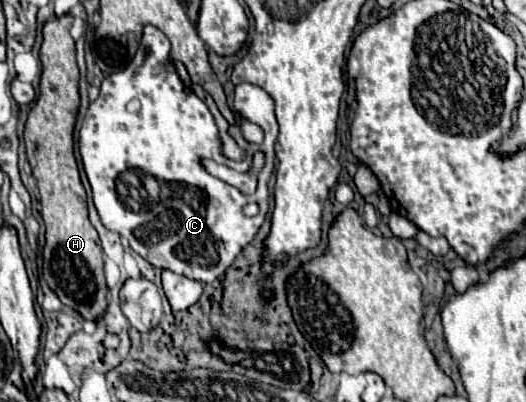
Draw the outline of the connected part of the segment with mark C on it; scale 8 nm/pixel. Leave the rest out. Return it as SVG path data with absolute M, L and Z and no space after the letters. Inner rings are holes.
M147 24L141 52L125 70L109 74L101 84L99 98L89 104L79 132L79 152L103 226L127 238L131 250L153 266L207 284L225 274L265 222L279 124L275 124L275 100L263 88L248 83L235 86L237 115L259 124L265 140L261 144L245 142L239 124L235 124L229 128L229 134L245 148L245 156L239 162L221 156L217 124L205 102L183 86L169 52L171 42L167 36ZM145 48L151 50L147 58ZM255 150L265 152L265 170L253 196L211 176L201 164L203 158L211 158L237 172L249 172ZM151 180L157 182L157 194L151 188ZM251 200L257 200L261 206L255 218L243 214L245 204Z

